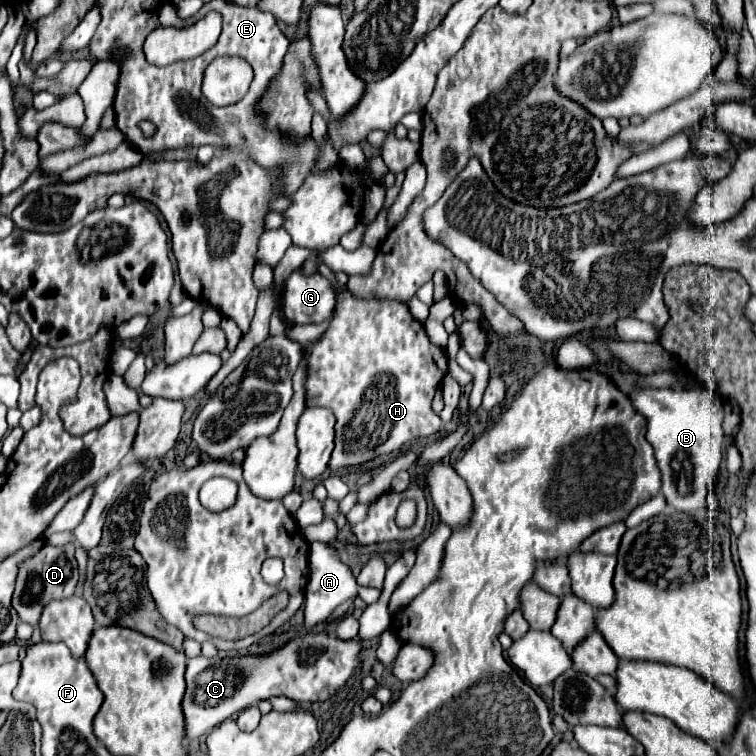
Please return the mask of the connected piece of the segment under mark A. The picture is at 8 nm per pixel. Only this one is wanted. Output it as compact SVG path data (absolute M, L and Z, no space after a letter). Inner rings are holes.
M313 541L309 545L309 585L305 589L305 611L303 611L303 627L305 631L313 631L317 623L321 623L337 605L347 601L349 597L358 596L366 605L376 602L381 591L370 587L357 587L355 577L351 569L341 563L337 549L333 549L329 543Z

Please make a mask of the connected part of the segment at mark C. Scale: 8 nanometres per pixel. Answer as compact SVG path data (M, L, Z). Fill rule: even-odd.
M303 633L289 641L283 649L267 657L227 657L227 659L187 659L183 717L185 735L189 741L201 737L211 727L223 723L233 713L247 709L263 699L283 695L297 703L331 699L351 677L359 663L359 637L341 641L327 633Z

